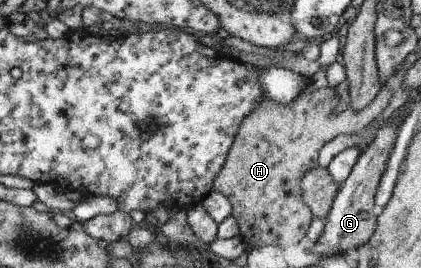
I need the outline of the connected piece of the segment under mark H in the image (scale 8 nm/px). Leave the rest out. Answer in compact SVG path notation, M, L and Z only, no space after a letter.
M329 86L323 90L311 90L311 102L276 103L266 96L262 97L254 110L243 118L225 163L212 183L212 191L225 196L230 202L230 216L237 221L240 239L246 249L276 245L287 251L287 246L296 246L299 243L313 220L309 208L302 202L302 177L310 169L318 167L318 152L325 143L339 134L353 135L361 132L384 111L389 100L389 90L382 87L371 103L362 110L353 111L348 107L336 115L333 114L333 109L338 105L338 98L335 90Z

